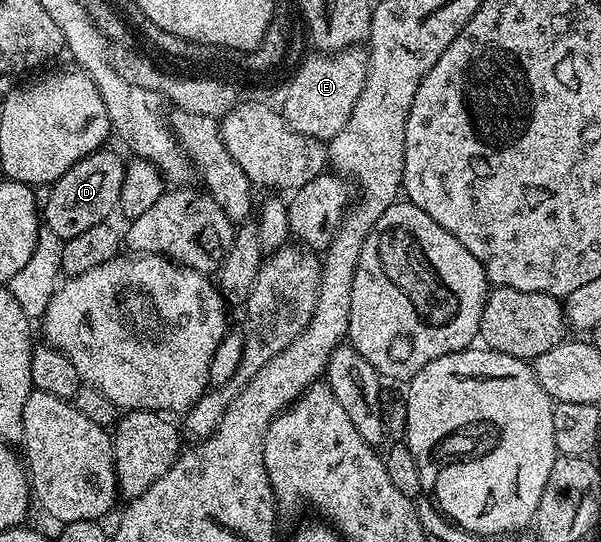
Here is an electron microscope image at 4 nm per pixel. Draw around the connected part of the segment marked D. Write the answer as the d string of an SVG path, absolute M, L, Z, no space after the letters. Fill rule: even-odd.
M107 147L101 148L96 151L96 153L91 153L85 159L81 159L75 166L73 166L73 168L71 168L69 171L65 171L65 175L63 177L60 177L58 181L54 182L54 184L50 186L49 192L51 192L51 194L48 195L47 201L45 197L45 204L41 209L41 217L45 222L45 228L59 236L63 242L68 241L69 239L73 239L73 235L81 235L81 231L86 231L89 227L97 227L98 225L104 224L104 222L110 218L107 216L109 216L111 212L113 214L116 212L119 203L119 196L121 195L121 183L123 182L125 161L124 158L119 158L117 154L110 153L109 149L110 148Z

